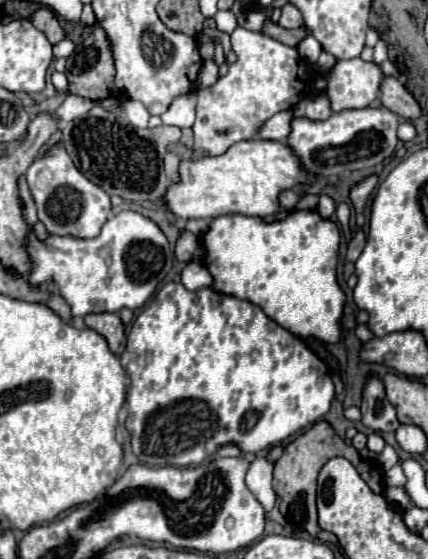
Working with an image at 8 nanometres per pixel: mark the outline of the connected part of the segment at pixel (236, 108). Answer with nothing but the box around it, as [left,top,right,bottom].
[193,27,311,159]

